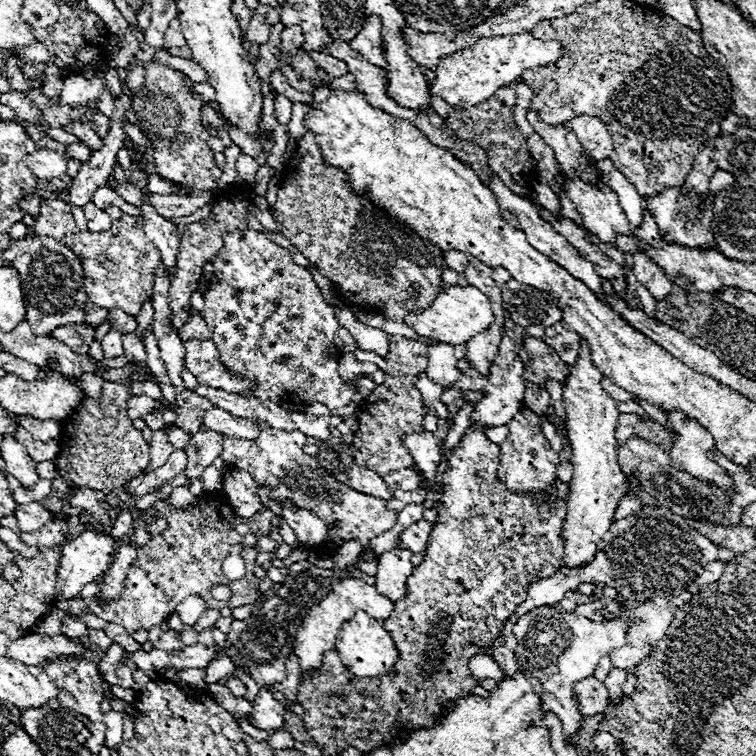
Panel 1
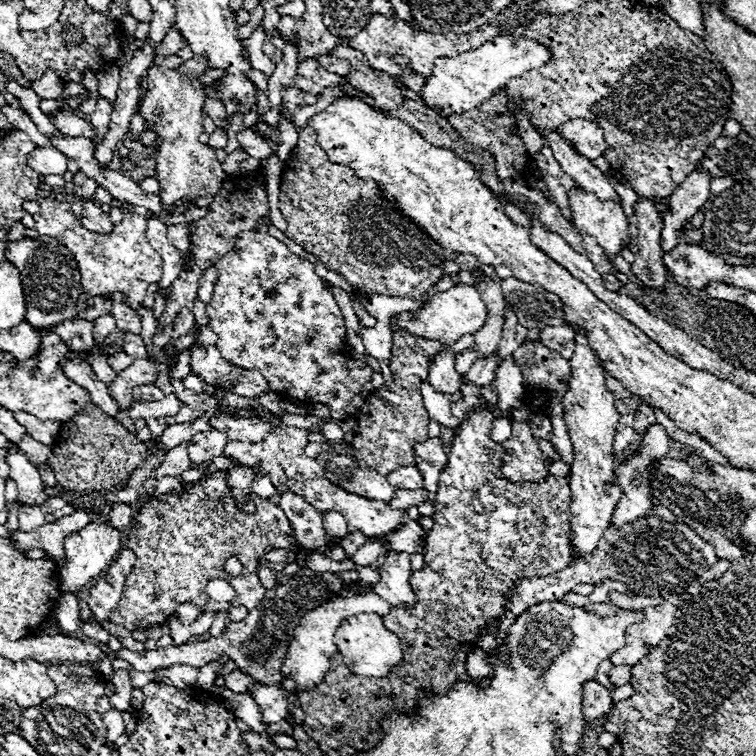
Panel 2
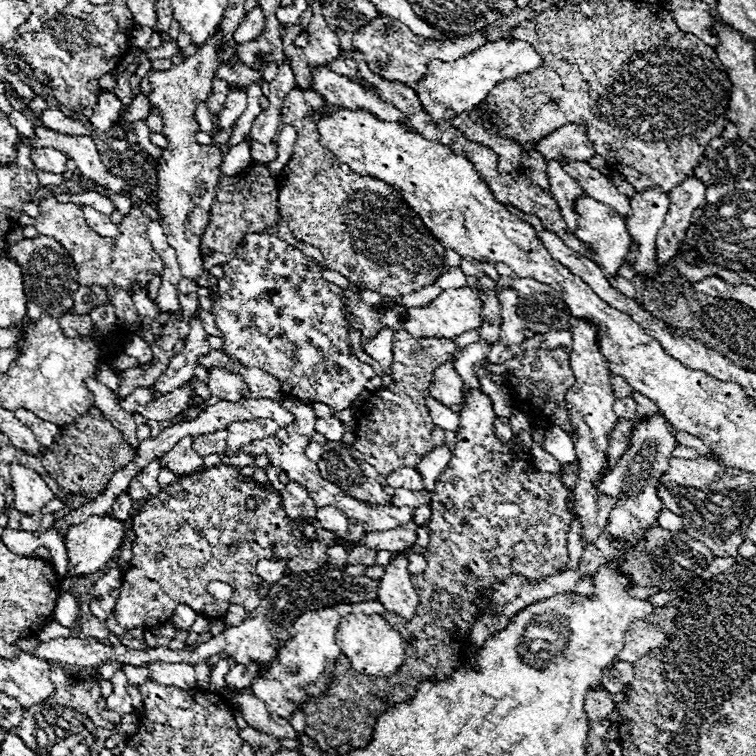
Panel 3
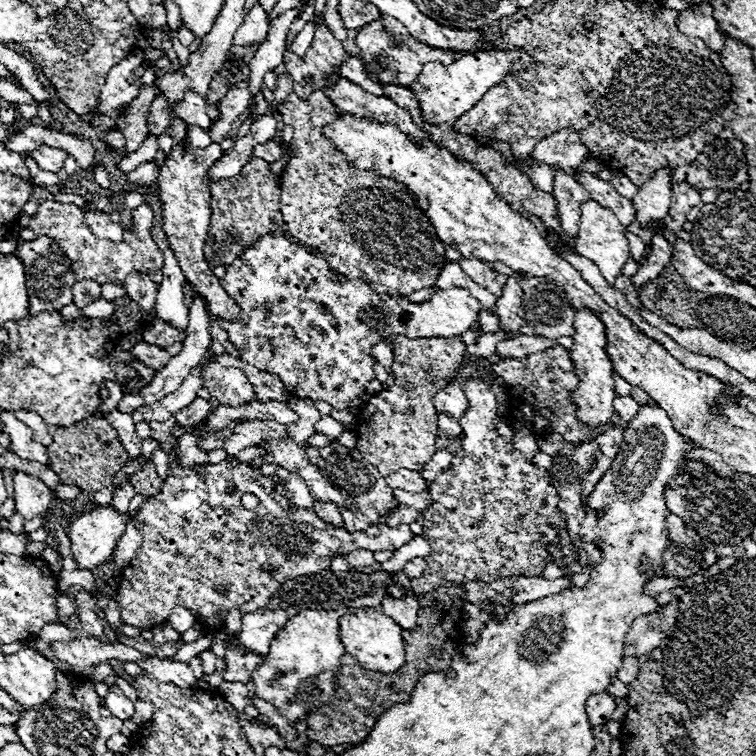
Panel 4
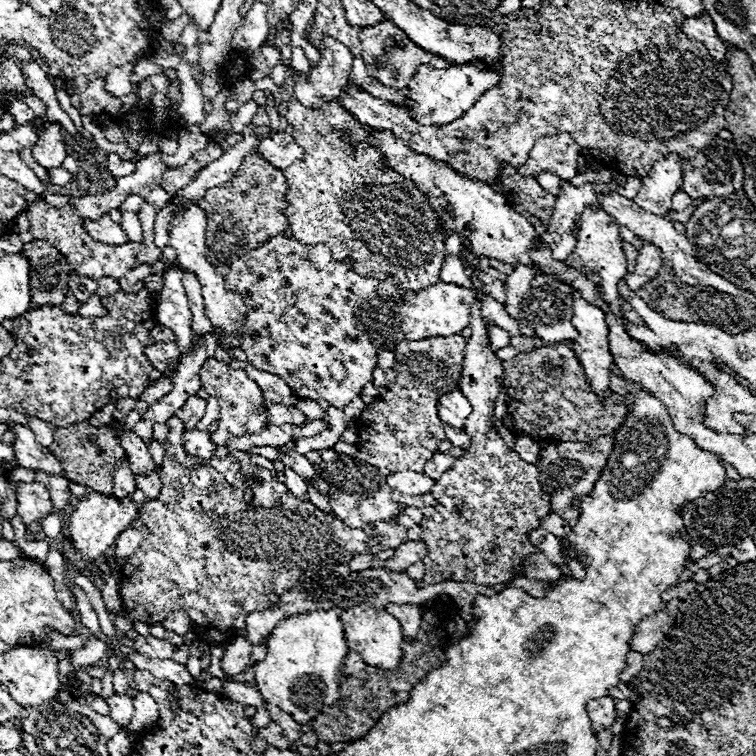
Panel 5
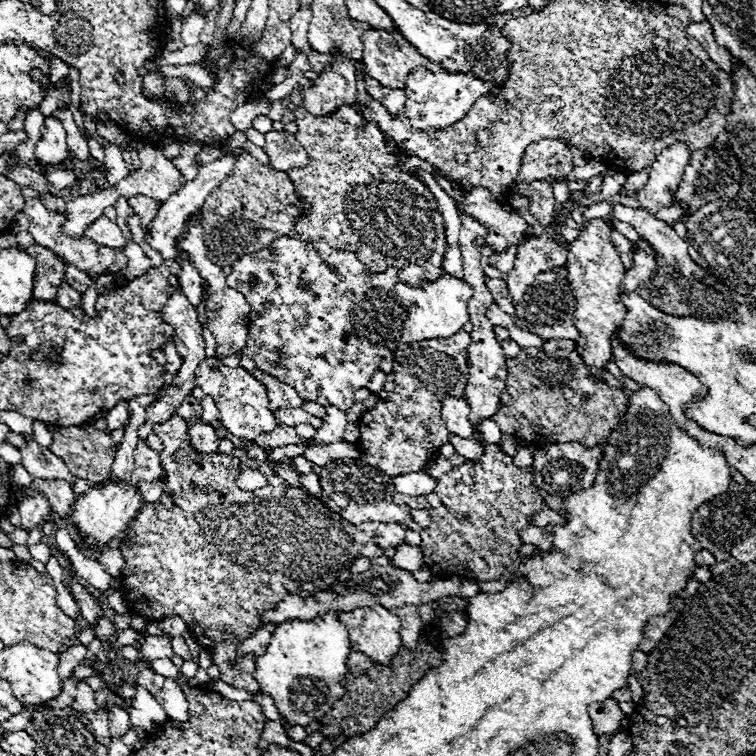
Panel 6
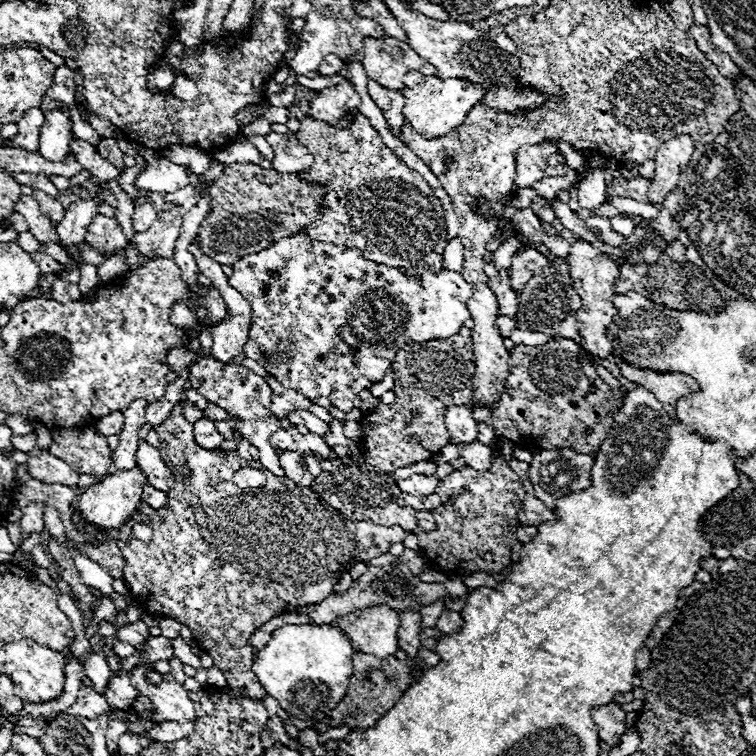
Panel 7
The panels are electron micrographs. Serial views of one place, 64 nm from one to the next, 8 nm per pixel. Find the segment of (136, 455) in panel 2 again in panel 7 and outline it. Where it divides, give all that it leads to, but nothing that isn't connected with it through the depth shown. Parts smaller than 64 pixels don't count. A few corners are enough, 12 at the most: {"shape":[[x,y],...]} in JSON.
{"shape":[[90,426],[54,430],[48,450],[78,474],[110,472],[106,436]]}

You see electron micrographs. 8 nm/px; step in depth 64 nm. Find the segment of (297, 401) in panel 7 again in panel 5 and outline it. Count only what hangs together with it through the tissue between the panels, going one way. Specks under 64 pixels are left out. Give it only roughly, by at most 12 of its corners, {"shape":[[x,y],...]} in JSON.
{"shape":[[246,370],[266,404],[294,406],[298,396],[274,374]]}

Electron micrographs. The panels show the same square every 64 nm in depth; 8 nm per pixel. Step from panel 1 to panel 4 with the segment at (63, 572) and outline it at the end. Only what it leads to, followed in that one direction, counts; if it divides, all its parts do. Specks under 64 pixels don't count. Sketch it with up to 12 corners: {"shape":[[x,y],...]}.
{"shape":[[106,506],[76,518],[66,534],[78,570],[112,558],[126,530]]}

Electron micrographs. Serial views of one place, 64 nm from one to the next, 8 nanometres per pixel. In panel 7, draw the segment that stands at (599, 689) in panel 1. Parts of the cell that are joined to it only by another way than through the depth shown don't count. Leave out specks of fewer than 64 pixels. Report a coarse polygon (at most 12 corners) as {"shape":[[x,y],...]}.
{"shape":[[610,702],[592,708],[600,740],[610,746],[626,732],[626,712]]}

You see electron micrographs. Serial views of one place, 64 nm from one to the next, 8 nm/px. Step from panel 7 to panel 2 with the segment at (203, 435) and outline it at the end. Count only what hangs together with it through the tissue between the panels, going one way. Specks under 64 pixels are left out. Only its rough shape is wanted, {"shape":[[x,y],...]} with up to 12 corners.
{"shape":[[188,442],[168,450],[154,478],[180,476],[190,468]]}

